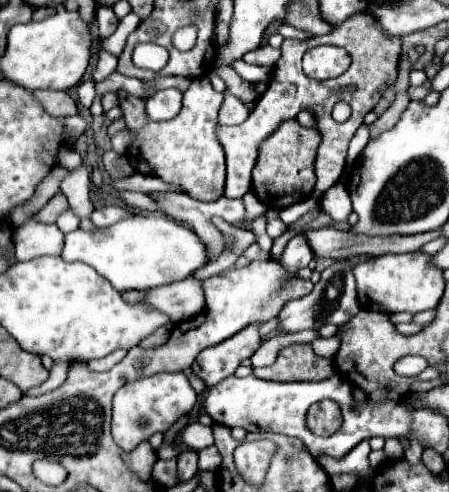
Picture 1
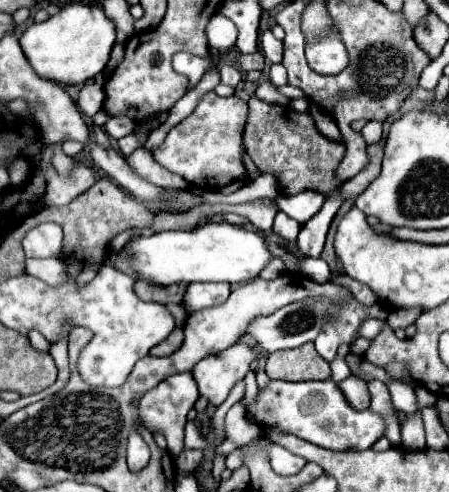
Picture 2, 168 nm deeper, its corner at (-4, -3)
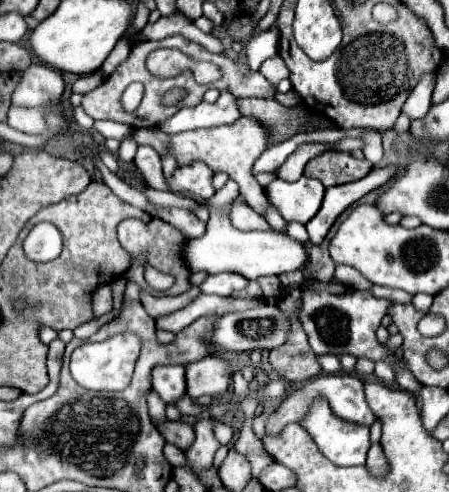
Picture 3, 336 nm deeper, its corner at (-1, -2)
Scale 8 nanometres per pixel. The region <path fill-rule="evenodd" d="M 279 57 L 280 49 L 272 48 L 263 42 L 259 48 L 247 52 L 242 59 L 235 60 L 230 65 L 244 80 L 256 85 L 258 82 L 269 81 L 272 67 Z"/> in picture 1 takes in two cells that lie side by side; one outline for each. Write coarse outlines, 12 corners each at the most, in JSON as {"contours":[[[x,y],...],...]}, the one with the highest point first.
{"contours":[[[268,46],[247,52],[242,59],[247,64],[274,67],[280,49]],[[243,59],[230,65],[244,80],[256,85],[269,81],[271,66],[247,64]]]}

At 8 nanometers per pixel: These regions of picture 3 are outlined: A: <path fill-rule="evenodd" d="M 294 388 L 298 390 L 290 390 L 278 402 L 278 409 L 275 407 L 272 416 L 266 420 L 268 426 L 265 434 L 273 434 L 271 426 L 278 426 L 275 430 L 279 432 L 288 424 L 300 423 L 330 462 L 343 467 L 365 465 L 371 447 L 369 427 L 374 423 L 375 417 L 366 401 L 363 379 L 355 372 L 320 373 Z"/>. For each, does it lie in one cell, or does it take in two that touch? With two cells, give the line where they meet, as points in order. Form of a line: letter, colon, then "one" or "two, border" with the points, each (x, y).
A: two, border (300, 422), (311, 404), (317, 398), (322, 398), (329, 409), (341, 419), (368, 427)

